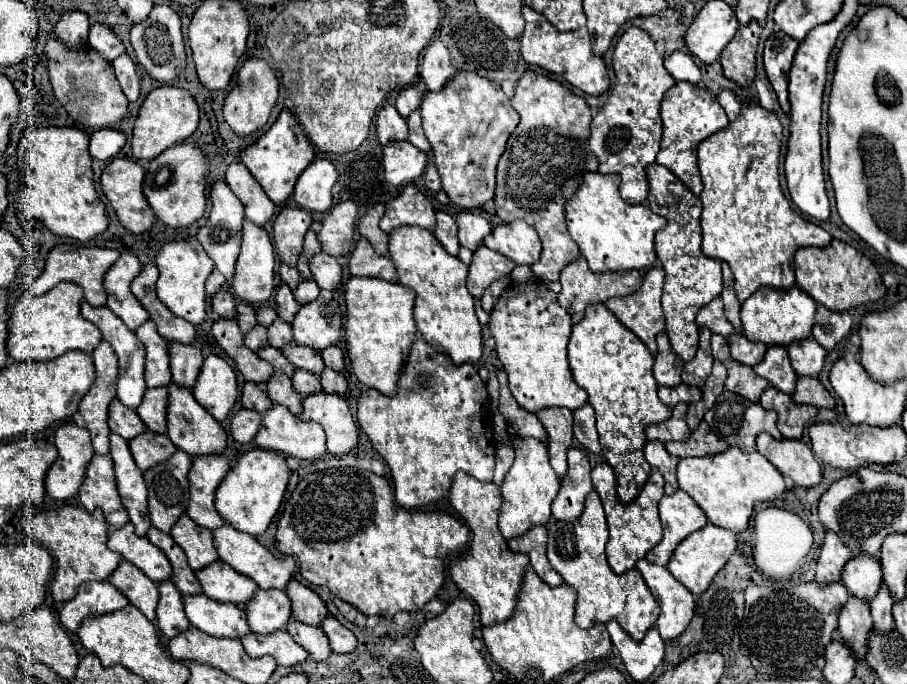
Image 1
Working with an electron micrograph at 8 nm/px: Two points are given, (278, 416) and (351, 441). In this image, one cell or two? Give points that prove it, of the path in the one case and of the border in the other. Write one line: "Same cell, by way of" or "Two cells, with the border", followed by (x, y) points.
Two cells, with the border (299, 416), (299, 419), (317, 422), (323, 428), (323, 431), (326, 435), (327, 455)

